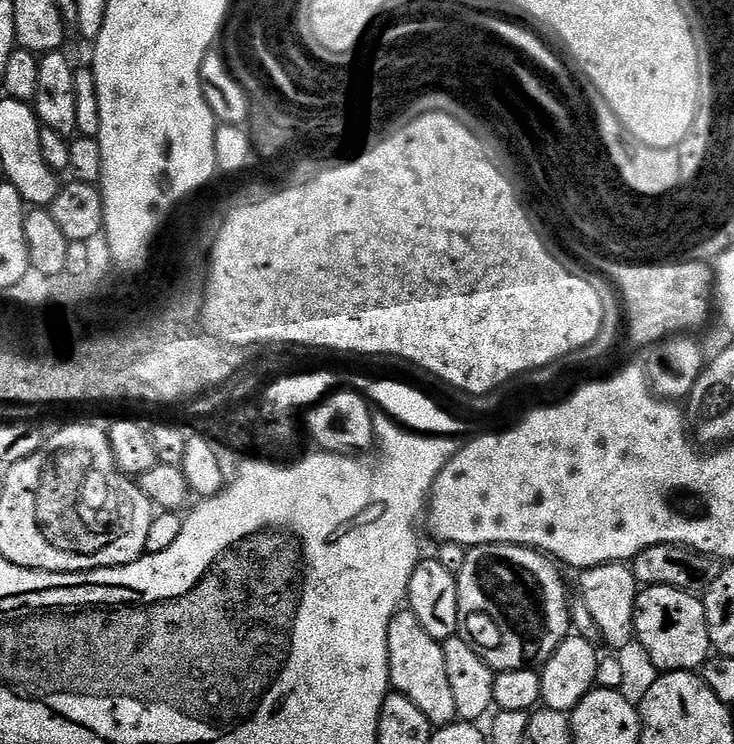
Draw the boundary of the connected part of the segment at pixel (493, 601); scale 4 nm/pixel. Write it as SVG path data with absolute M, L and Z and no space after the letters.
M480 544L467 549L463 555L464 565L458 568L456 577L458 636L496 672L544 665L572 628L568 588L560 577L561 569L545 553L522 544Z

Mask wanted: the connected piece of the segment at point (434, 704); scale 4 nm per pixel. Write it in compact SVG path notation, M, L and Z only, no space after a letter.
M401 610L394 614L388 631L388 665L390 666L390 684L395 691L402 693L436 728L445 728L447 724L457 723L454 695L446 675L446 661L443 658L441 641L430 638L422 630L422 622L410 610Z

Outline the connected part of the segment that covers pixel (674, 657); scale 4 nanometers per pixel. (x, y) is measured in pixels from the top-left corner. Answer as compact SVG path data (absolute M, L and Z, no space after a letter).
M670 586L645 587L636 598L635 643L644 647L648 660L665 672L691 672L703 669L713 651L706 622L706 610L699 595Z

